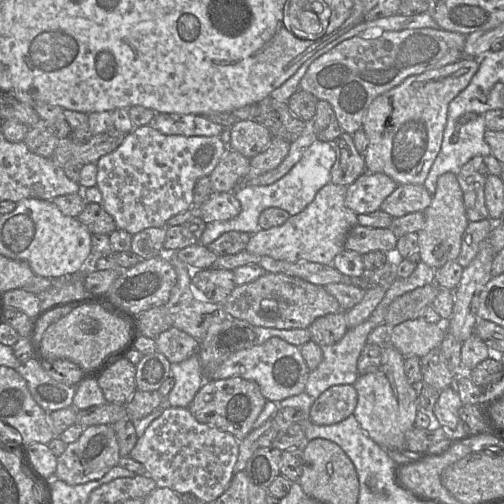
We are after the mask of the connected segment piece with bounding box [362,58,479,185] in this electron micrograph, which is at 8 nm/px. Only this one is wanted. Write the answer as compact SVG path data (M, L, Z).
M462 58L410 76L377 96L363 120L362 128L368 136L366 171L386 174L398 185L424 184L442 146L449 103L469 85L478 69L479 59Z

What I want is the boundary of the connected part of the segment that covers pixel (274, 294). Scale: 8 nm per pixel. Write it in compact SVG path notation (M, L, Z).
M266 272L253 282L237 285L222 304L228 317L279 330L305 329L319 317L341 311L338 301L324 289L301 278Z

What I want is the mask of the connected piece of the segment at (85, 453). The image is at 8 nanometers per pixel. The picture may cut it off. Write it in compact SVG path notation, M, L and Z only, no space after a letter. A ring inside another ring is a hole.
M112 425L89 426L84 428L82 434L76 441L67 444L65 451L57 458L55 478L72 486L99 480L113 467L118 466L120 458L119 445Z

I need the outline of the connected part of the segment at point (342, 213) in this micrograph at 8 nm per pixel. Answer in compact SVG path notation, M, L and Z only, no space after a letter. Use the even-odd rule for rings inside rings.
M328 183L316 194L314 200L300 213L292 215L280 226L251 234L246 251L288 262L309 261L332 265L334 257L344 250L349 231L358 225L358 215L347 208L347 186Z

